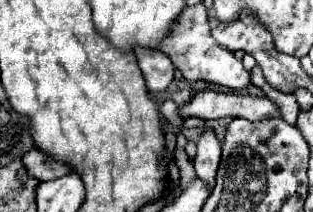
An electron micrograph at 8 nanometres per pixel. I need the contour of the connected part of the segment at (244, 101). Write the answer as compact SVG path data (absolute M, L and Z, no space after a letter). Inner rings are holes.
M196 91L196 95L182 107L178 107L182 119L198 117L204 121L220 117L242 117L248 121L262 121L268 117L278 117L278 107L268 97L250 95L230 95L222 91Z

